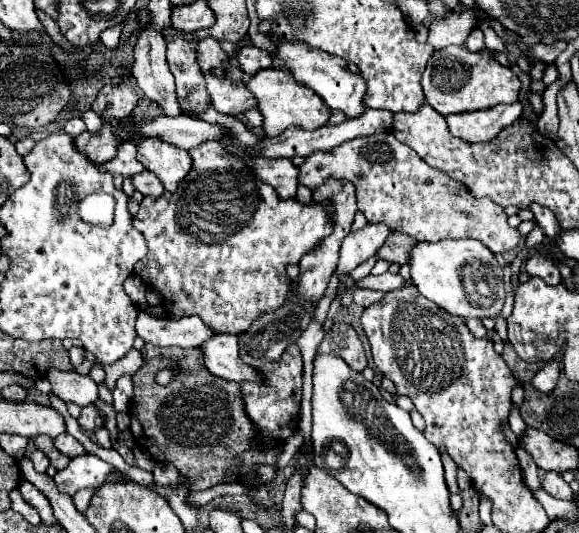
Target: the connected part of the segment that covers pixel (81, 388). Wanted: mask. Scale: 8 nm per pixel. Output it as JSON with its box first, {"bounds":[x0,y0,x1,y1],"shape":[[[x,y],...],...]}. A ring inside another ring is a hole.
{"bounds":[45,367,97,407],"shape":[[[51,367],[45,377],[53,385],[53,393],[61,397],[63,401],[73,401],[79,407],[91,405],[97,401],[97,383],[91,379],[91,375],[81,375],[75,369],[61,371]]]}

